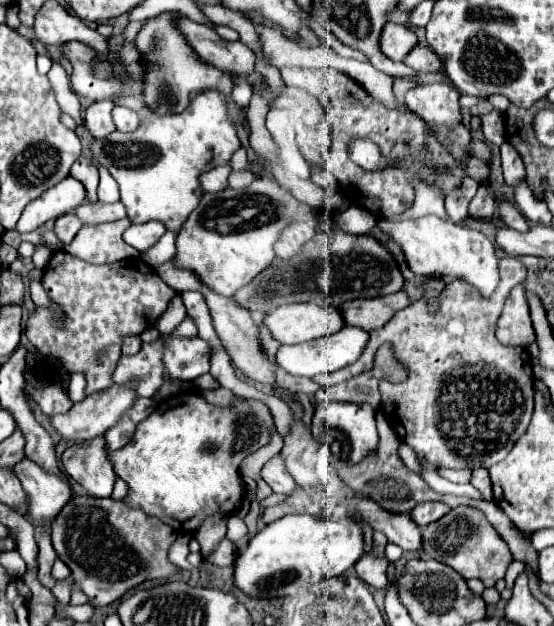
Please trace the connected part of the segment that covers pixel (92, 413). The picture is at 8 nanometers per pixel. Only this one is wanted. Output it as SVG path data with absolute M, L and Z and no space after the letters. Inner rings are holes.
M129 381L125 385L115 383L115 385L107 387L105 391L93 393L87 399L83 399L81 403L75 403L65 415L51 417L51 423L61 433L61 437L67 439L67 441L81 443L81 441L89 441L89 439L95 439L95 437L103 437L105 431L109 427L113 427L115 423L119 423L121 417L133 407L137 397L139 395L137 395L137 389L135 389L135 381Z

